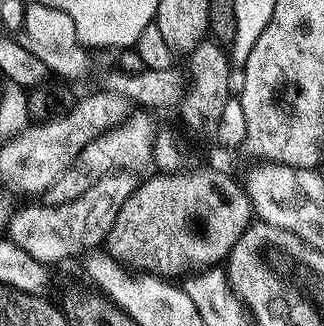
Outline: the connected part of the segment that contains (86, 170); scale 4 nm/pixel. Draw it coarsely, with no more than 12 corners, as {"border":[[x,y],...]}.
{"border":[[152,115],[87,142],[43,193],[63,206],[111,172],[153,164]]}

